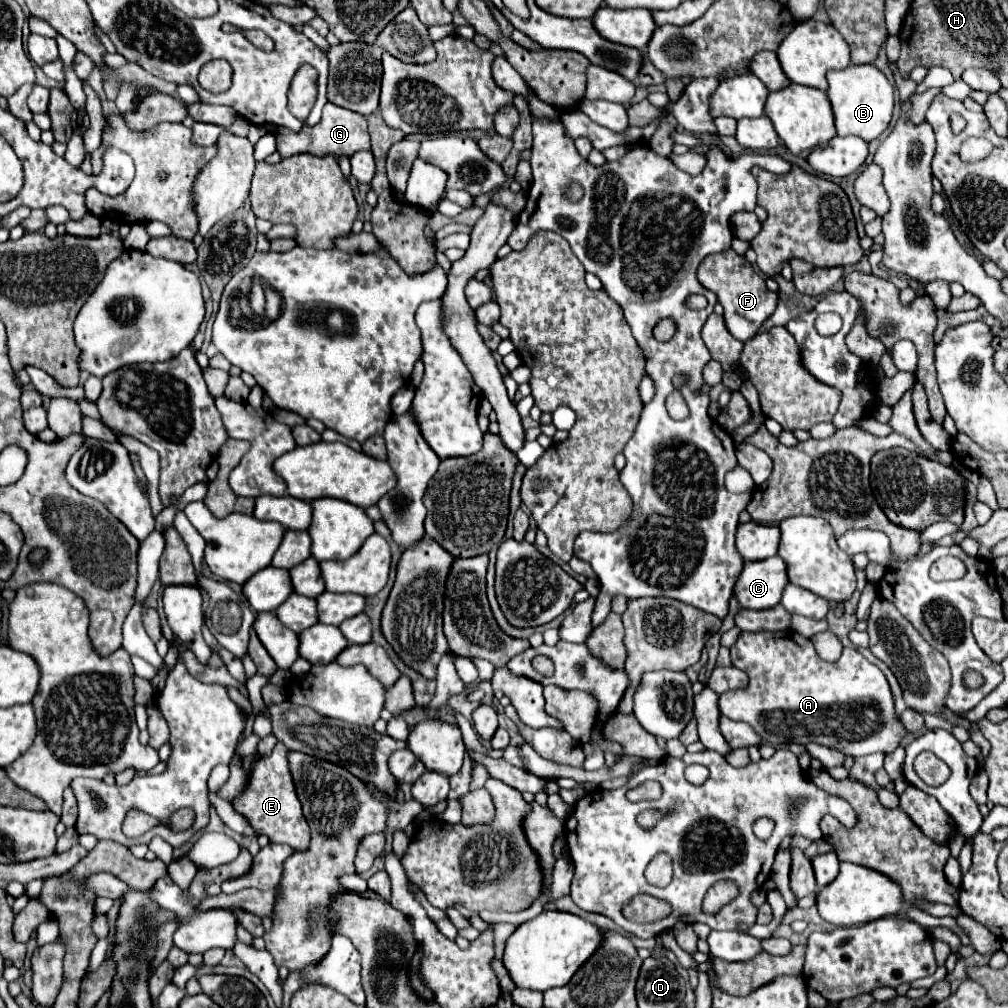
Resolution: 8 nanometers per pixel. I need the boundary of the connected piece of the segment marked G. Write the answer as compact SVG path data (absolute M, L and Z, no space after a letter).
M326 103L318 125L302 129L300 133L292 133L290 129L280 129L276 139L278 139L278 151L282 157L290 157L296 153L310 153L316 157L334 155L336 161L340 161L342 157L350 157L356 151L370 149L370 135L366 129L366 117L360 113L354 113L350 109L344 109L344 107L336 107L332 103Z

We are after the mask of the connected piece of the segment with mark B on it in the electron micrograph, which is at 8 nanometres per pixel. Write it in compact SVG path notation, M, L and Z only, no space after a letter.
M850 65L844 71L828 71L828 99L836 119L836 131L840 137L856 135L866 143L876 139L890 123L894 109L894 91L882 71L874 65Z

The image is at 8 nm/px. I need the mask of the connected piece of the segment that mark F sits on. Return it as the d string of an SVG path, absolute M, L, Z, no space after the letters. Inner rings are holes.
M728 249L724 253L716 253L716 255L708 255L698 269L698 281L714 291L718 295L718 301L724 307L724 321L728 331L740 339L746 341L748 337L754 337L758 333L758 329L762 327L762 323L776 311L778 307L778 293L768 291L764 279L752 269L752 265L748 263L746 257L738 255L736 251Z

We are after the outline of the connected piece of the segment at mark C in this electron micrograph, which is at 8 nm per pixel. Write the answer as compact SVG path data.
M774 555L762 561L744 563L734 585L734 597L744 609L770 609L780 603L786 585L786 565L778 555Z

